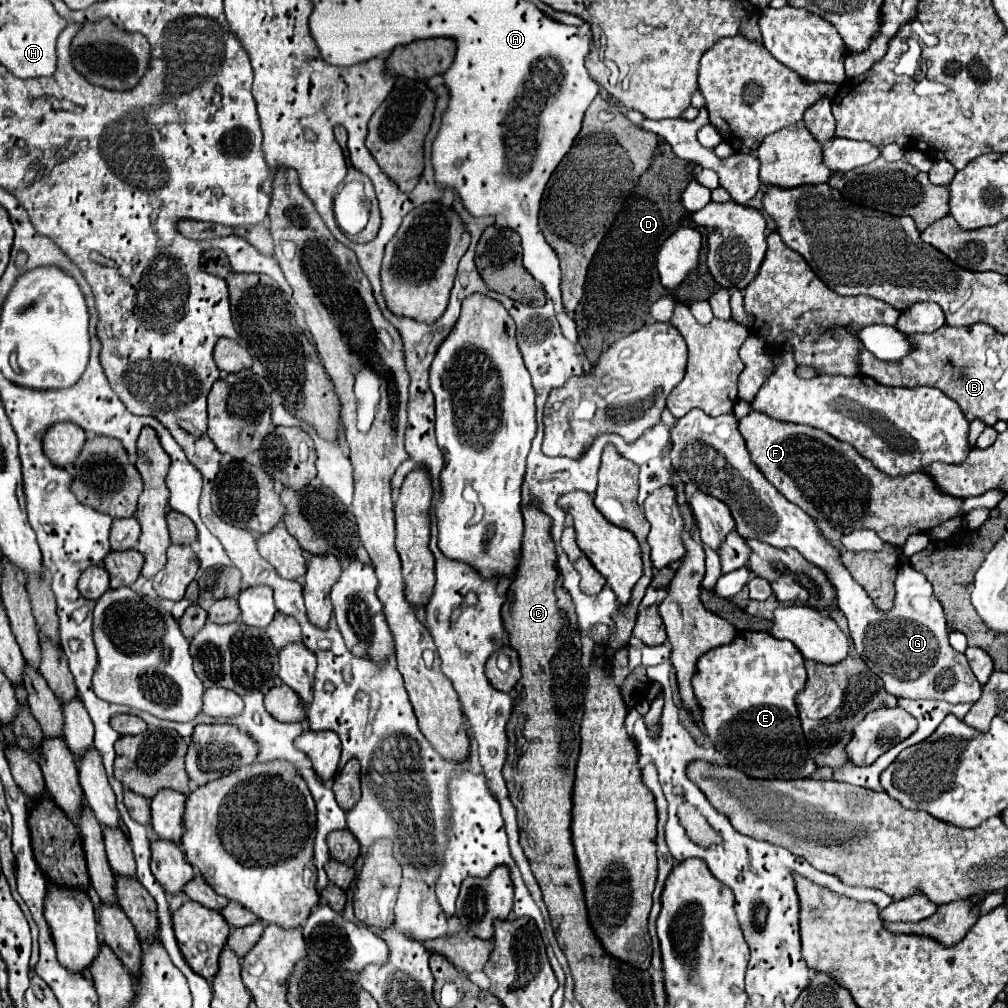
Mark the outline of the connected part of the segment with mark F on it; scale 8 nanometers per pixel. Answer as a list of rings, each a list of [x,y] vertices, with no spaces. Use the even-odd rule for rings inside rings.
[[[754,410],[738,426],[752,462],[768,482],[808,516],[828,520],[842,534],[870,528],[882,540],[904,546],[908,534],[926,534],[950,518],[962,516],[964,500],[942,492],[930,474],[916,472],[890,478],[862,458],[850,444],[832,438],[824,430],[774,420]]]

